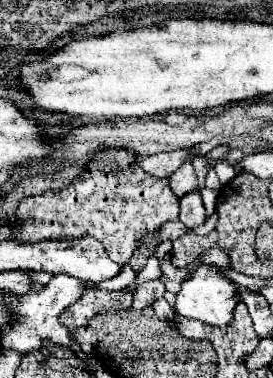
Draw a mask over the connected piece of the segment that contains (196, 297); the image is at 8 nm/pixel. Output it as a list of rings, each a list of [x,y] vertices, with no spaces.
[[[199,266],[193,272],[193,276],[185,278],[183,284],[181,284],[181,290],[177,294],[177,304],[175,304],[177,306],[177,314],[189,316],[189,318],[197,318],[201,322],[215,324],[215,326],[225,326],[233,318],[233,308],[237,304],[235,294],[237,294],[237,290],[233,288],[231,280],[227,280],[219,272],[209,270],[207,266]]]

